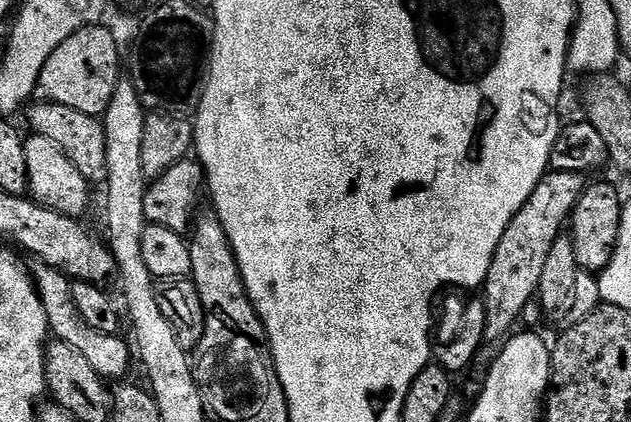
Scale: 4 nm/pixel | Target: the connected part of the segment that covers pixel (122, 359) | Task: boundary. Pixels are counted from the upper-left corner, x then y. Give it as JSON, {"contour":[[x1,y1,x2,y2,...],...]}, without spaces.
{"contour":[[39,266,36,269,36,272,33,272,33,280,39,289,41,306,45,306,45,318,50,335,73,346,73,350,77,350,77,354,82,354,88,360,89,366,93,366,93,370,97,370,97,374,102,376,104,381,122,381,126,377,123,375,131,368,131,360,133,364,132,345,128,341,127,345,122,335,106,336,101,334,101,330,93,330,85,323,85,318,81,318,77,305,73,303,73,290,68,277,62,276,56,268]]}

